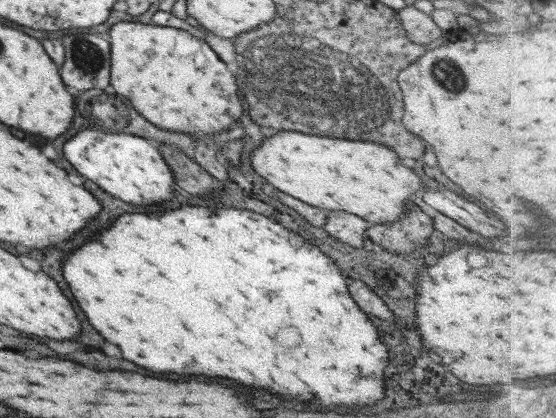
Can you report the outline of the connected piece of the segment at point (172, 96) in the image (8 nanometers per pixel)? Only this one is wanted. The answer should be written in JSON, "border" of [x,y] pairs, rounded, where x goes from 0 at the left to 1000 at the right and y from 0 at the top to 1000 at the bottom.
{"border":[[[212,50],[192,79],[198,86],[194,206],[201,206],[209,225],[227,230],[237,258],[281,306],[338,323],[390,321],[412,311],[430,287],[435,239],[421,196],[421,163],[397,146],[374,105],[349,81],[327,69],[236,50]]]}

